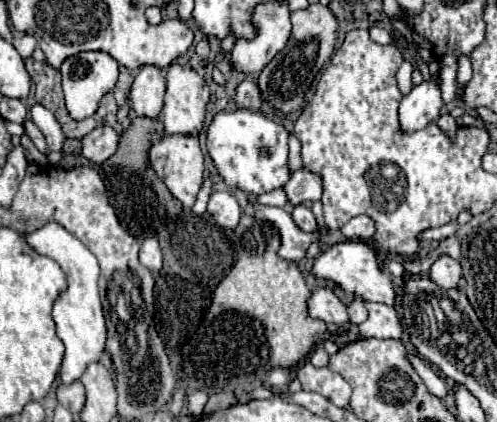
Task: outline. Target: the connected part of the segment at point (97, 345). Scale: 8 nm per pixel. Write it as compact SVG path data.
M47 223L45 229L37 229L35 233L25 235L27 243L41 255L55 259L67 275L67 291L55 301L53 319L57 323L57 335L65 345L65 357L61 365L61 383L71 385L83 377L83 369L91 365L91 361L101 361L107 343L107 327L103 317L103 307L97 291L99 265L95 255L71 233L67 233L57 223Z

